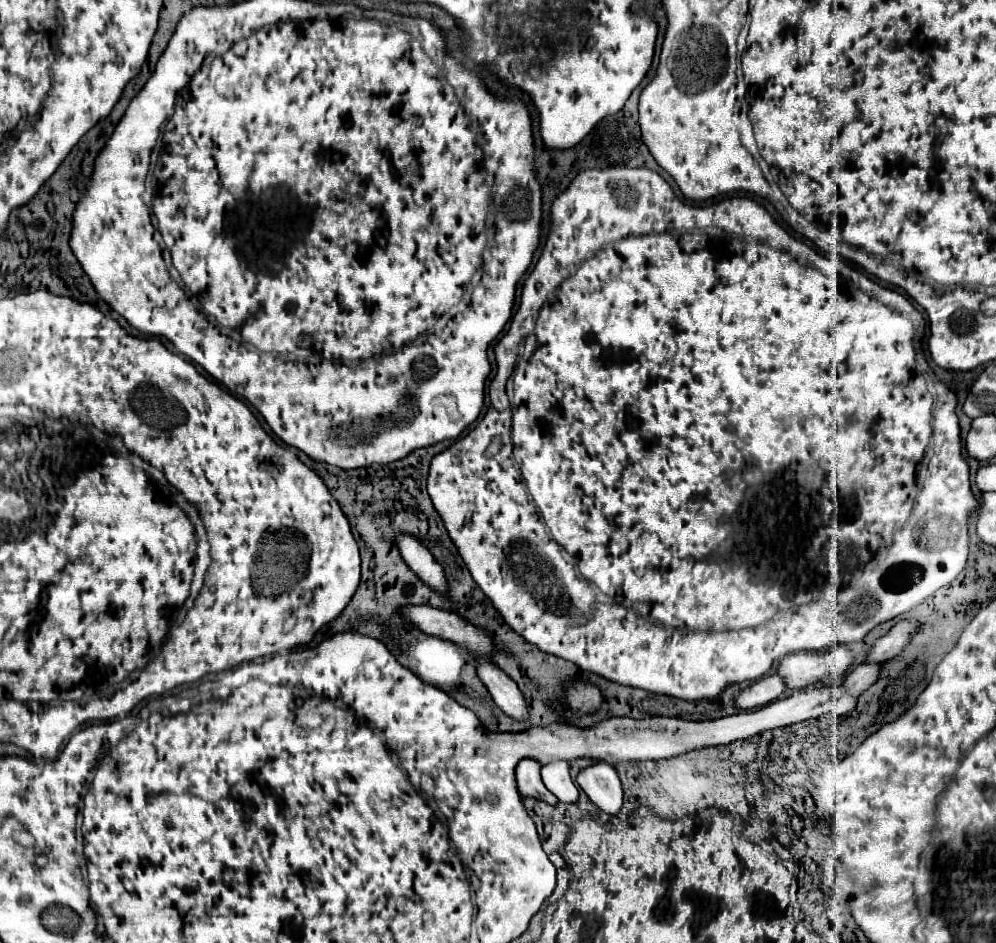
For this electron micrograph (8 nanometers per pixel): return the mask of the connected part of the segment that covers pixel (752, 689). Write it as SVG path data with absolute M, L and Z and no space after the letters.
M768 675L768 677L754 681L750 687L740 689L734 695L734 705L740 707L740 709L758 709L758 707L772 703L784 689L786 687L780 681L780 677Z

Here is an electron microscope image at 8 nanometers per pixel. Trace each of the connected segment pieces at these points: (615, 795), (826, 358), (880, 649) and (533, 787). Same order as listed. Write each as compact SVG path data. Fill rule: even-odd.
M594 763L580 771L576 777L580 789L586 791L590 801L594 801L602 811L616 815L622 807L622 783L614 765L610 763Z
M586 169L586 171L582 171L582 173L578 173L578 175L576 175L576 177L574 177L574 181L572 181L572 183L570 183L570 185L568 185L568 189L566 189L566 191L564 191L564 193L560 193L560 195L558 195L558 197L556 197L556 201L554 201L554 203L552 203L552 215L550 215L550 233L548 233L548 237L546 237L546 243L544 243L544 247L542 247L542 253L540 253L540 259L538 259L538 263L536 263L536 265L534 265L534 269L532 269L532 273L530 273L530 275L528 275L528 279L526 279L526 283L524 283L524 287L522 287L522 303L520 303L520 307L518 307L518 311L516 311L516 315L514 315L514 319L512 319L512 323L510 323L510 329L508 329L508 333L506 333L506 335L504 335L504 337L502 337L502 339L500 339L500 343L498 343L498 345L496 345L496 361L498 361L498 373L496 373L496 377L494 377L494 379L492 379L492 381L490 381L490 387L488 387L488 393L490 393L490 407L488 407L488 411L486 411L486 415L484 415L484 419L482 419L482 421L480 421L480 423L478 423L478 425L476 425L476 427L474 427L474 431L470 431L470 433L468 433L468 435L466 435L466 437L462 437L462 439L460 439L460 441L456 441L456 443L452 443L452 445L450 445L450 447L448 447L448 449L444 449L444 451L442 451L442 453L438 453L438 455L436 455L436 457L434 457L434 459L432 459L432 463L430 463L430 475L428 475L428 493L430 493L430 497L432 497L432 503L434 503L434 507L436 507L436 511L438 511L438 513L440 513L440 517L442 517L442 521L444 521L444 527L446 527L446 529L448 529L448 533L450 533L450 539L452 539L452 541L454 541L454 545L456 545L456 547L458 547L458 553L460 553L460 555L462 555L462 559L464 559L464 563L466 563L466 565L468 565L468 569L470 569L470 573L472 573L472 577L474 577L474 581L476 581L476 583L478 583L478 585L480 585L480 589L482 589L482 591L484 591L484 595L486 595L486 597L488 597L488 599L490 599L490 601L492 601L492 605L494 605L494 607L496 607L496 609L498 609L498 613L500 613L500 615L502 615L502 617L504 617L504 621L506 621L506 623L508 623L508 625L510 625L510 627L512 627L512 629L514 629L514 631L516 631L516 633L518 633L518 635L522 635L522 637L524 637L524 639L526 639L526 641L528 641L528 643L532 643L532 645L536 645L536 647L540 647L540 649L542 649L542 651L546 651L546 653L552 653L552 655L558 655L558 657L562 657L562 659L568 659L568 661L572 661L572 663L576 663L576 665L578 665L578 667L580 667L580 669L584 669L584 671L592 671L592 673L598 673L598 675L602 675L602 677L606 677L606 679L610 679L610 681L616 681L616 683L624 683L624 685L632 685L632 687L640 687L640 689L646 689L646 691L652 691L652 693L662 693L662 695L672 695L672 697L680 697L680 699L690 699L690 701L694 701L694 699L702 699L702 697L716 697L716 695L718 695L718 693L720 693L720 691L722 691L722 689L724 689L724 687L726 687L726 685L730 685L730 683L744 683L744 681L754 681L754 679L758 679L758 677L762 677L762 675L764 675L764 673L766 673L766 671L768 671L768 669L770 669L770 667L772 667L772 665L774 665L774 661L776 661L776 659L780 659L780 657L784 657L784 655L788 655L788 653L798 653L798 651L824 651L824 649L830 649L830 647L832 647L832 645L834 645L834 643L844 643L844 645L850 645L850 643L856 643L856 641L862 641L862 639L864 639L864 635L866 635L866 633L868 633L868 631L872 631L872 629L874 629L874 627L876 627L876 625L880 625L880 623L884 623L884 621L890 621L890 619L894 619L894 617L896 617L896 615L902 615L902 613L906 613L906 611L910 611L910 609L914 609L914 607L916 607L916 605L918 605L918 603L922 603L922 601L924 601L924 599L926 599L926 597L930 597L930 595L932 595L932 593L934 593L934 591L938 591L938 589L940 589L940 587L944 587L944 585L948 585L948 583L950 583L950 581L952 581L952 579L954 579L954 577L956 577L956 575L958 575L958 573L960 573L960 571L962 571L962 569L964 569L964 565L966 565L966 557L968 557L968 527L966 527L966 517L968 517L968 513L970 513L970 511L974 511L974 509L976 509L976 507L978 507L978 501L976 501L976 499L974 499L974 495L972 495L972 491L970 491L970 479L968 479L968 465L966 465L966 461L964 461L964 457L962 457L962 443L960 443L960 427L958 427L958 417L956 417L956 413L954 413L954 407L956 407L956 395L954 395L954 393L952 393L952 391L950 391L950 389L948 389L948 387L946 387L946 385L945 385L945 384L944 384L944 383L943 383L943 382L941 382L941 381L940 381L940 380L939 380L939 379L938 379L938 378L937 378L937 377L936 377L936 376L935 376L935 373L934 373L934 372L933 372L933 371L932 371L932 369L931 369L931 368L930 368L930 367L929 367L929 364L928 364L928 362L927 362L927 360L926 360L926 358L925 358L925 354L924 354L924 352L923 352L923 348L922 348L922 344L921 344L921 341L922 341L922 337L923 337L923 336L924 336L924 334L925 334L925 331L926 331L926 327L925 327L925 322L924 322L924 319L923 319L923 318L922 318L922 315L920 315L920 313L918 313L918 311L916 311L916 309L914 309L914 311L912 311L912 313L910 313L910 307L904 307L904 303L910 303L910 301L908 301L908 299L906 299L906 297L902 297L902 299L904 299L904 301L896 301L896 299L892 299L892 295L894 295L894 297L898 297L898 295L900 295L900 293L896 293L896 291L892 291L892 289L888 289L888 291L886 291L886 287L882 287L882 291L872 291L872 293L874 293L874 295L876 295L876 297L878 297L878 299L880 299L880 301L884 301L884 303L886 303L886 305L884 305L884 303L880 303L880 301L878 301L878 299L876 299L876 297L872 297L872 295L868 295L868 293L866 293L866 291L862 291L862 287L860 287L860 285L858 285L858 281L868 281L868 277L866 277L866 275L864 275L864 273L860 273L860 271L856 271L856 269L852 269L852 267L850 267L850 265L846 265L846 263L842 263L842 261L840 261L840 257L836 257L836 255L832 255L832 257L824 257L824 255L820 255L820 253L816 253L816 251L814 251L814 249L810 249L810 247L808 247L808 245L806 245L806 243L802 243L802 241L796 241L796 239L794 239L794 237L790 237L790 235L788 235L788 233L786 233L786 231L784 231L784 229L782 229L782 227L780 227L780 225L778 225L778 223L776 223L776 221L774 221L774 219L772 219L772 217L770 217L770 213L768 213L768 211L766 211L766 209L764 209L764 207L762 207L762 205L758 205L758 203L756 203L756 201L752 201L752 199L748 199L748 197L732 197L732 199L722 199L722 201L718 201L718 203L710 203L710 205L704 205L704 207L694 207L694 205L684 205L684 203L682 203L682 201L680 201L680 199L678 199L678 197L676 197L676 195L674 195L674 191L672 191L672 187L670 187L670 185L668 185L668 183L666 183L666 181L664 181L664 179L662 179L662 177L660 177L660 175L658 175L658 173L654 173L654 171L652 171L652 169ZM917 334L918 334L918 335L919 335L919 336L920 336L920 341L919 341L919 343L918 343L918 344L919 344L919 346L915 346L915 344L917 344L917 343L914 343L914 337L915 337L915 336L916 336L916 335L917 335ZM512 371L514 371L514 397L512 397L512 403L510 403L510 401L508 401L508 395L506 395L506 381L508 381L508 379L510 379L510 375L512 375ZM496 437L498 437L498 439L500 439L500 441L502 441L502 449L500 449L500 451L498 451L498 453L496 453L496 455L492 455L492 457L486 457L486 449L488 449L488 447L490 447L490 443L492 443L492 439L496 439ZM956 491L960 491L960 515L956 515L956 513L958 513L958 505L956 505L956 503L958 503L958 497L956 497L956 495L958 495L958 493L956 493ZM575 527L576 527L576 535L580 535L580 538L577 538L577 543L572 543L572 528L575 528ZM578 553L579 553L579 554L580 554L580 555L576 555L576 561L572 561L572 563L570 563L570 561L568 561L568 559L564 559L564 555L566 555L566 557L570 557L570 555L575 555L575 554L578 554Z
M914 621L896 623L884 637L880 637L872 643L872 647L866 651L864 663L882 663L882 661L898 655L902 651L902 647L908 643L908 639L916 627L918 627L918 623L914 623Z
M524 759L524 761L520 761L518 767L516 767L518 791L520 791L520 795L546 801L548 805L556 805L558 799L556 799L556 795L552 795L552 793L546 789L546 785L542 783L540 769L542 769L542 763L538 763L538 761L534 761L534 759Z

